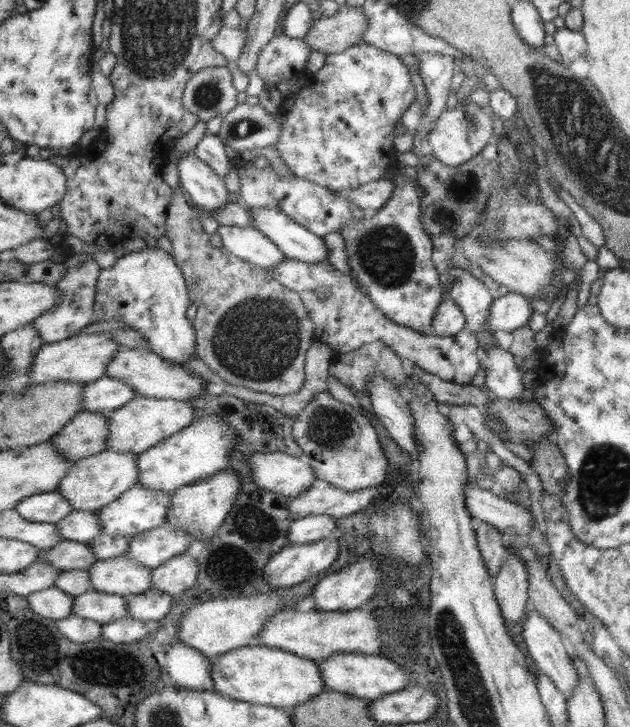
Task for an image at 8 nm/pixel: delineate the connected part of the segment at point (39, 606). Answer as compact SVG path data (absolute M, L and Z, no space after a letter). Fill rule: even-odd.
M56 587L32 592L32 594L26 596L29 607L32 608L34 613L55 621L73 615L74 598L74 595L70 595Z

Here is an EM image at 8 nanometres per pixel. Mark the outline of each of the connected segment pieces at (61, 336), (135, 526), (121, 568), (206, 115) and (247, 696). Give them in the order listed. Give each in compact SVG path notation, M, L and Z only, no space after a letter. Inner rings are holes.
M91 260L81 267L65 268L67 268L67 276L54 285L63 293L62 300L53 310L36 318L31 325L38 332L38 336L42 338L43 344L60 342L60 340L66 340L70 336L78 335L78 332L82 332L84 328L90 326L96 320L94 297L100 275L99 266L94 260Z
M138 482L110 502L98 509L98 521L103 526L103 534L110 536L134 536L161 527L166 521L172 494L164 490L146 489Z
M120 555L108 560L98 560L88 568L92 588L108 594L138 594L152 586L152 570L132 557Z
M226 66L202 68L185 85L182 105L205 123L216 116L223 117L238 104L233 73Z
M256 643L222 654L214 662L212 680L222 696L274 707L300 706L325 690L322 671L316 661Z

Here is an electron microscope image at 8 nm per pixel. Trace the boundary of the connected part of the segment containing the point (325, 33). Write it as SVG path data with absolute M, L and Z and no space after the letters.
M344 3L338 6L338 14L320 17L302 39L313 50L327 56L343 53L344 50L358 45L364 32L368 30L368 17L362 7L349 6Z

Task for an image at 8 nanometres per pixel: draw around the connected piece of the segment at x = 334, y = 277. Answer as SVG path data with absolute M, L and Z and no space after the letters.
M293 259L270 269L271 276L282 286L296 292L303 302L306 313L315 325L315 341L327 344L336 354L350 353L372 341L382 339L394 353L398 353L408 374L414 366L453 384L471 385L480 372L478 338L467 330L451 337L424 335L398 325L385 315L353 282L328 263L304 263Z

